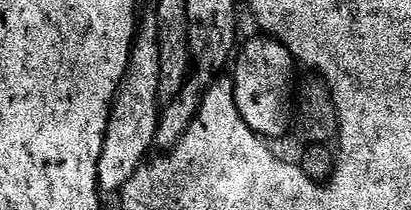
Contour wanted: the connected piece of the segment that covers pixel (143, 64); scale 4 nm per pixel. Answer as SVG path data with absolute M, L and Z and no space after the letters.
M138 42L130 52L129 63L126 66L125 73L117 88L117 94L114 96L113 106L110 108L107 129L104 133L104 141L101 146L100 159L97 162L97 182L98 188L102 191L118 192L125 183L134 175L144 162L145 153L149 147L153 147L156 142L157 126L159 118L159 100L160 88L156 84L156 70L158 69L159 59L156 56L156 50L152 42Z

